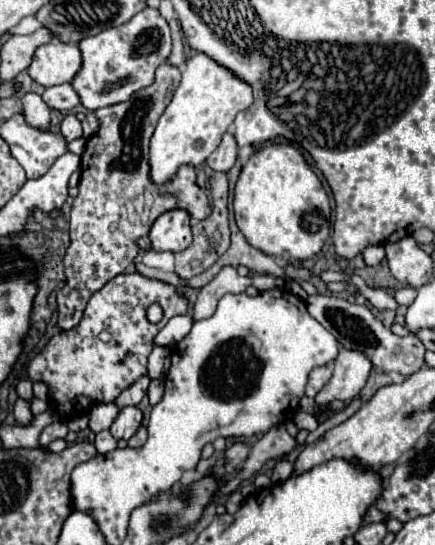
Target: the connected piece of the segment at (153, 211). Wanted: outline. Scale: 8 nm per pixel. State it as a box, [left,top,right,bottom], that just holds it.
[57,63,211,331]

